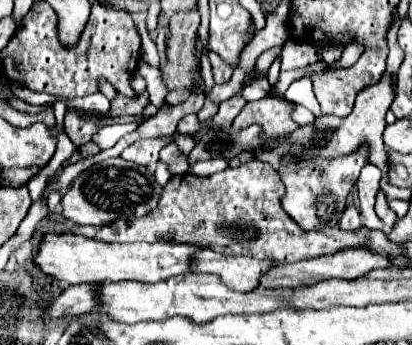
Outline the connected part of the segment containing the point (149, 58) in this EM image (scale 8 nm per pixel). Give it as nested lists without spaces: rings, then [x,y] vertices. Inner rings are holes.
[[[138,24],[136,28],[141,38],[141,57],[144,58],[148,64],[152,64],[152,66],[160,66],[160,56],[158,56],[158,52],[156,52],[156,44],[150,40],[147,28],[142,24]]]

